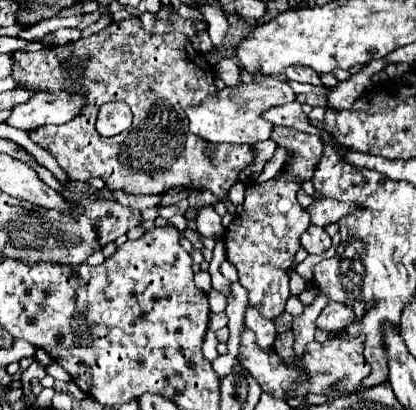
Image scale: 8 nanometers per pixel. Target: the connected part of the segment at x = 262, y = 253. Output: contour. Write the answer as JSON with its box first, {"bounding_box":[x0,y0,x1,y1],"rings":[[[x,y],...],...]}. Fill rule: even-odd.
{"bounding_box":[223,127,323,319],"rings":[[[273,127],[271,141],[275,141],[277,147],[285,147],[287,151],[283,169],[269,181],[247,185],[243,211],[233,217],[223,233],[227,261],[235,265],[239,283],[248,291],[249,304],[261,309],[267,319],[281,315],[285,301],[291,295],[287,269],[299,251],[301,233],[311,225],[309,213],[297,203],[295,195],[301,189],[301,183],[313,177],[313,169],[323,155],[323,143],[317,135],[293,131],[291,127]]]}

